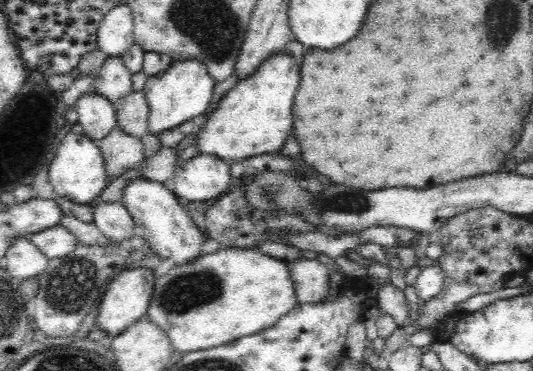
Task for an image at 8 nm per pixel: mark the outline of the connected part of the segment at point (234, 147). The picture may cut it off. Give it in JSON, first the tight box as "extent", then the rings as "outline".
{"extent":[194,54,299,161],"outline":[[[275,54],[268,57],[254,73],[244,77],[229,89],[216,104],[212,111],[206,113],[204,125],[202,125],[194,137],[195,147],[198,154],[216,156],[224,161],[242,161],[262,154],[274,154],[284,145],[290,127],[292,127],[292,111],[294,95],[298,89],[299,65],[295,65],[294,59],[290,55]]]}

